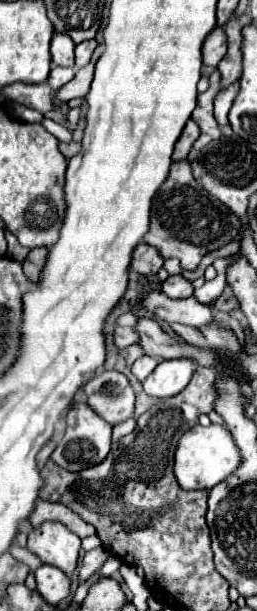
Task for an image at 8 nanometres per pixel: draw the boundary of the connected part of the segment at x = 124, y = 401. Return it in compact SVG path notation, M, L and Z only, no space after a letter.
M102 371L84 385L88 405L110 425L118 425L134 413L134 391L124 373Z

